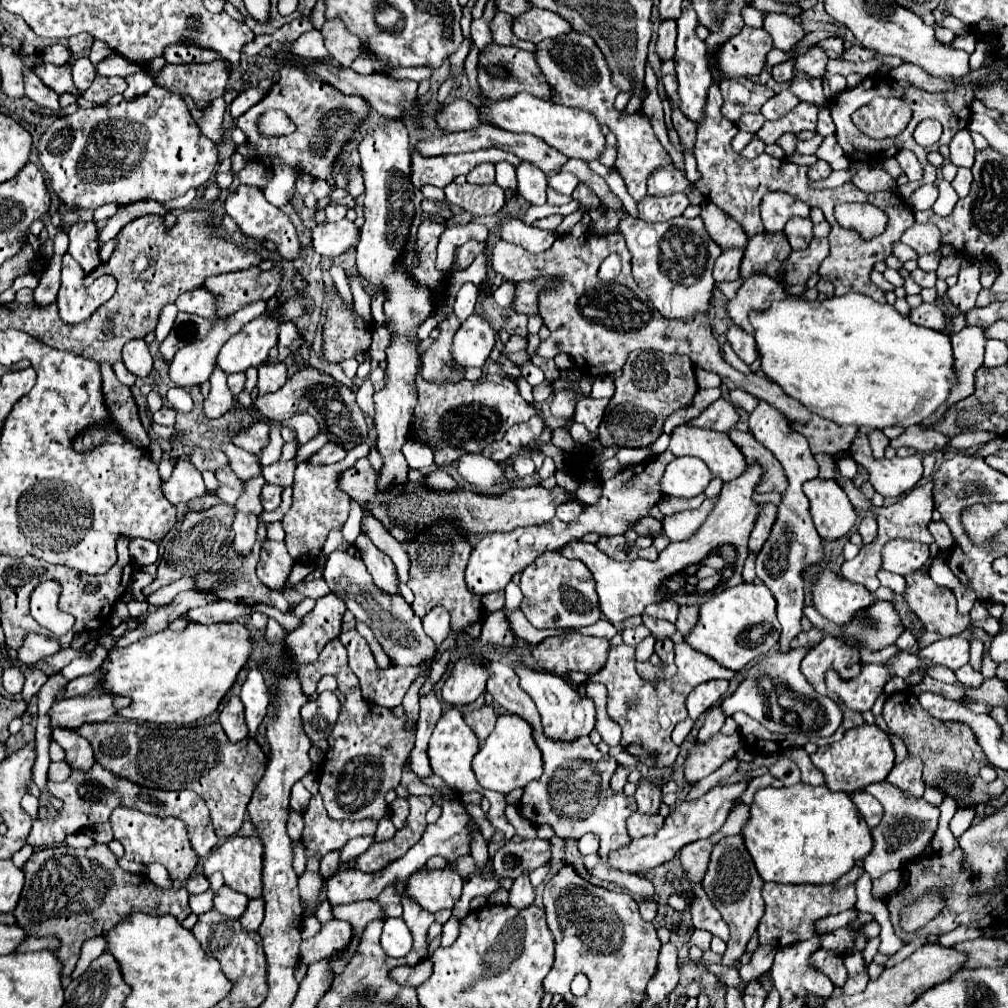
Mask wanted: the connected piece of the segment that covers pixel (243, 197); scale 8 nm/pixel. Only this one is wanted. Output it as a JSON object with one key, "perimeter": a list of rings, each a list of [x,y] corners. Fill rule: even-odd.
{"perimeter":[[[241,184],[225,200],[224,207],[226,213],[239,225],[239,229],[257,241],[273,241],[277,245],[277,251],[283,259],[295,261],[301,253],[301,241],[295,233],[295,227],[289,225],[289,217],[275,205],[267,203],[263,197],[263,191],[257,187]]]}

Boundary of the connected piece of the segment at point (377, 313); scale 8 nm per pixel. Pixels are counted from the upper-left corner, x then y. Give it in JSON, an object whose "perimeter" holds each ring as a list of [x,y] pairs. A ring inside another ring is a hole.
{"perimeter":[[[377,294],[371,301],[371,312],[373,316],[373,322],[376,326],[381,326],[385,322],[385,315],[383,312],[384,296]]]}

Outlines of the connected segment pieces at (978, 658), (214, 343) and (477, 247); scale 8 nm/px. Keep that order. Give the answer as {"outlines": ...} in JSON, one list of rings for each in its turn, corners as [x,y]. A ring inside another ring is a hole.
{"outlines":[[[[973,639],[971,641],[971,661],[969,665],[975,669],[975,671],[981,671],[981,661],[983,661],[983,643]]],[[[255,301],[255,303],[243,305],[239,311],[235,311],[235,313],[229,315],[227,319],[215,323],[215,325],[211,327],[211,331],[207,333],[207,337],[199,339],[197,343],[185,345],[185,347],[175,355],[175,359],[173,359],[173,363],[171,363],[171,367],[169,367],[169,377],[171,377],[171,381],[177,383],[179,387],[191,387],[191,385],[199,385],[199,383],[207,381],[209,375],[211,375],[211,371],[213,371],[213,361],[215,361],[219,349],[223,347],[223,343],[225,343],[229,337],[233,337],[235,333],[239,333],[245,323],[253,321],[255,317],[259,317],[259,315],[265,311],[265,307],[267,307],[265,301]]],[[[467,241],[465,245],[461,245],[455,253],[455,261],[453,261],[453,269],[461,271],[465,267],[469,267],[473,263],[473,259],[477,257],[479,251],[485,249],[487,243],[479,243],[479,241]]]]}

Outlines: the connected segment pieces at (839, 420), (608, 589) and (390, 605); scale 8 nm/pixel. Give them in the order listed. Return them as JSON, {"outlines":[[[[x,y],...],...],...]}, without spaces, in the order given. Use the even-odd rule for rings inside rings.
{"outlines":[[[[803,293],[791,295],[775,301],[765,311],[751,311],[749,321],[755,327],[753,337],[761,357],[761,371],[811,413],[837,425],[867,425],[875,429],[917,425],[949,395],[949,385],[953,383],[949,337],[911,323],[893,305],[881,305],[863,293],[845,293],[823,301],[805,301]]],[[[751,465],[741,477],[725,483],[713,513],[693,533],[693,537],[669,543],[655,561],[615,561],[595,545],[581,543],[577,539],[567,543],[561,553],[567,559],[583,561],[593,573],[599,595],[599,611],[613,625],[627,617],[641,615],[649,603],[663,601],[665,597],[677,601],[679,605],[701,605],[701,601],[713,597],[713,593],[721,593],[721,589],[743,583],[741,571],[747,557],[747,541],[759,513],[753,493],[761,475],[763,469],[759,465]]],[[[333,551],[325,563],[325,581],[329,589],[345,601],[355,619],[367,623],[373,629],[383,651],[395,665],[421,665],[423,661],[431,661],[437,655],[437,645],[425,635],[421,619],[415,615],[411,605],[401,595],[385,597],[385,593],[379,593],[361,559],[349,555],[347,551]]]]}

